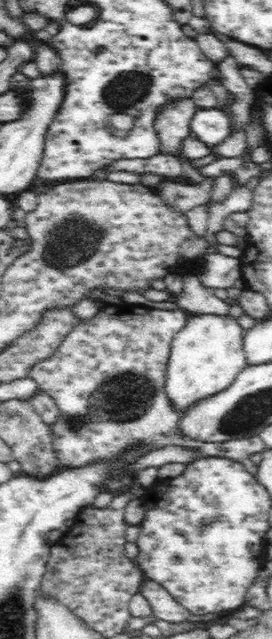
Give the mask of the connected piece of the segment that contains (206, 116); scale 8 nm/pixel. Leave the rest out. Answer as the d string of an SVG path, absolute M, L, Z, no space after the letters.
M198 108L190 129L195 137L210 148L223 142L235 130L230 116L221 108Z

